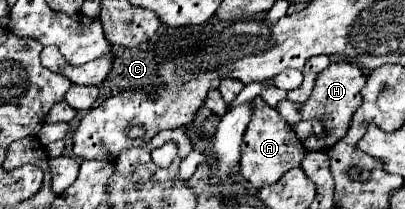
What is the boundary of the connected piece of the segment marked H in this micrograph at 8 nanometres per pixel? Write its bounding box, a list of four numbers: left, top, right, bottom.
[276,63,366,151]

